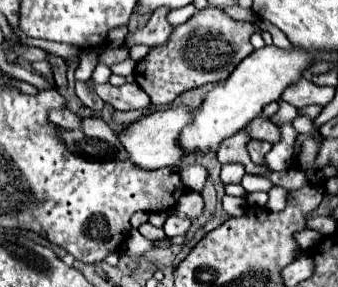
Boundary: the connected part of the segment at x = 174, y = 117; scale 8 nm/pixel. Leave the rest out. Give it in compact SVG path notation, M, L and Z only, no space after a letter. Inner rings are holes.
M181 105L181 107L169 107L163 111L155 111L149 113L145 117L141 117L139 121L131 123L123 133L121 133L121 141L129 153L129 161L143 167L143 169L159 169L159 167L181 167L187 153L183 151L183 147L179 147L179 133L183 131L183 127L191 125L193 113L189 107Z

